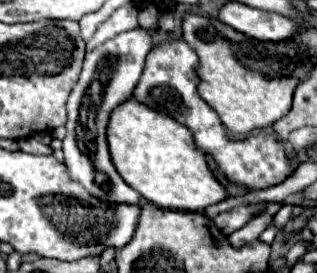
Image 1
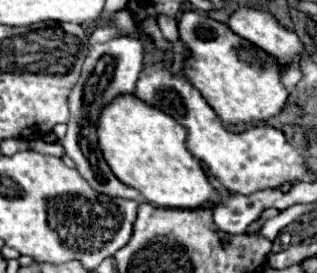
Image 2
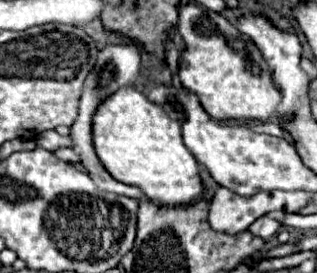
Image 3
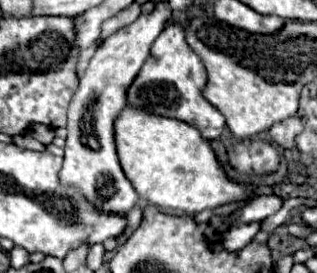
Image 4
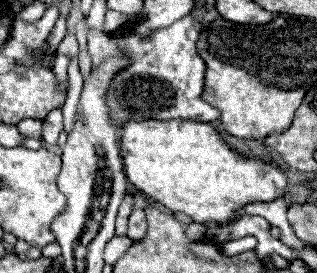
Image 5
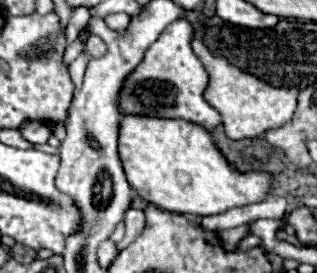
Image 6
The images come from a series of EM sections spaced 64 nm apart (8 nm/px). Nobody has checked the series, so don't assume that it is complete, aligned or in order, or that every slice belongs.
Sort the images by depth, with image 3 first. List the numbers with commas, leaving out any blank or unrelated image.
3, 2, 1, 4, 6, 5

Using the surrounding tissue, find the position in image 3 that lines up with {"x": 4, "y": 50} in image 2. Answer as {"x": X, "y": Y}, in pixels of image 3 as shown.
{"x": 5, "y": 54}

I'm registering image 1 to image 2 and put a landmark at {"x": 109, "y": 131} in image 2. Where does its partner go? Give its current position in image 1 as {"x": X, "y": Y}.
{"x": 111, "y": 131}

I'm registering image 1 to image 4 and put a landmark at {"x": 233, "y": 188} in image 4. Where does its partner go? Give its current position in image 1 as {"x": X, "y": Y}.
{"x": 233, "y": 189}

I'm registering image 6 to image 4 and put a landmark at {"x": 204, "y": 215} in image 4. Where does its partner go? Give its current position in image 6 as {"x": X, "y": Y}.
{"x": 204, "y": 214}

